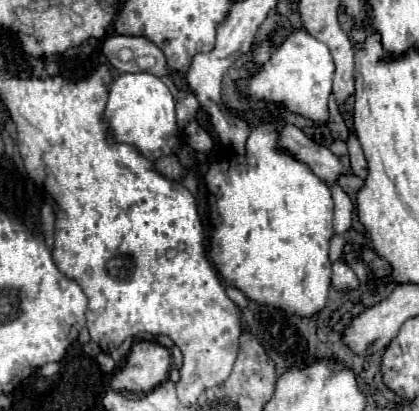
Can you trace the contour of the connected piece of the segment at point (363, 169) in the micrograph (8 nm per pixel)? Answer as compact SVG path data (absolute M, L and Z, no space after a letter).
M350 131L350 139L348 139L348 153L350 153L350 163L352 163L352 173L364 179L368 173L368 163L362 155L362 147L353 131Z

